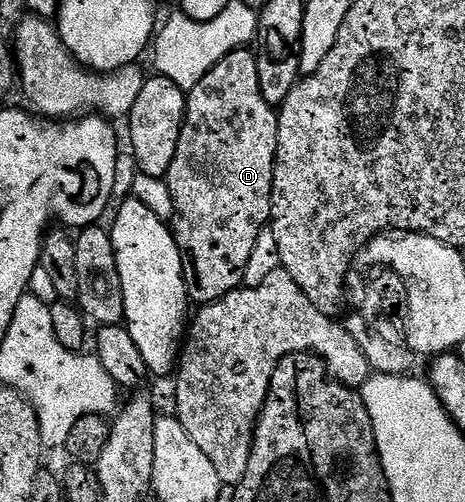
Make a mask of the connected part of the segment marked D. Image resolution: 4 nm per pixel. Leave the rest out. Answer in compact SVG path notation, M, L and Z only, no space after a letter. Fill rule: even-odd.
M249 47L232 50L196 86L189 92L186 98L186 117L180 130L180 142L176 142L176 158L172 158L172 166L168 166L168 174L164 177L168 190L172 194L172 206L174 207L174 219L172 231L174 240L182 255L182 273L186 283L186 295L195 305L205 306L223 300L230 292L237 292L243 287L242 279L244 270L248 266L248 258L252 258L252 250L256 246L256 238L267 231L270 223L270 211L272 210L272 182L274 181L274 163L276 162L276 146L278 145L278 113L275 105L264 102L264 94L260 94L260 70L258 69L258 57Z

